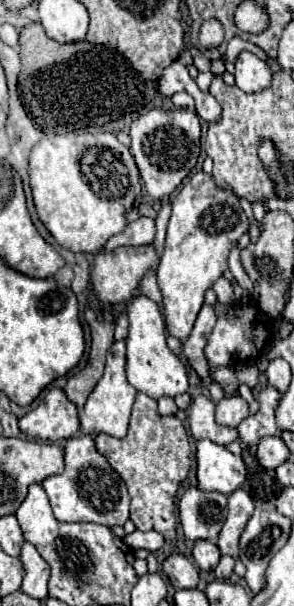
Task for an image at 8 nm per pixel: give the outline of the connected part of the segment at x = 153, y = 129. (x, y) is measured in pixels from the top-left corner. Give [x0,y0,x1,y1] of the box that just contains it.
[131,109,199,199]

